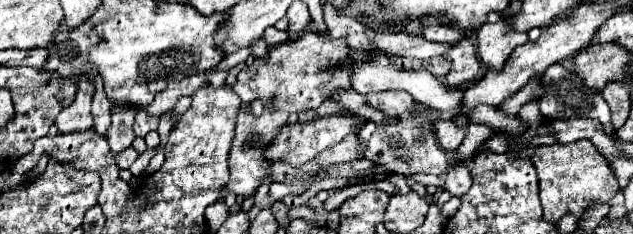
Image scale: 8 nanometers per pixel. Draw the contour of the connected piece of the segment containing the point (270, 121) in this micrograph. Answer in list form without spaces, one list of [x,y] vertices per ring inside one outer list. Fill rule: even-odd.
[[[306,32],[302,38],[294,40],[292,44],[280,44],[272,48],[266,58],[256,58],[250,66],[242,68],[238,74],[236,84],[232,86],[234,92],[242,98],[242,106],[238,110],[236,122],[236,136],[230,148],[230,180],[222,186],[220,194],[234,192],[238,198],[248,200],[254,194],[254,188],[260,186],[262,176],[266,174],[270,162],[262,158],[266,154],[266,144],[274,140],[274,134],[282,130],[286,118],[298,110],[314,110],[326,98],[330,98],[332,90],[336,88],[350,88],[350,78],[346,72],[334,72],[334,64],[338,60],[370,60],[364,52],[350,50],[344,40],[336,40],[330,36],[320,36],[316,32]],[[260,100],[264,106],[262,116],[254,116],[252,102]]]

